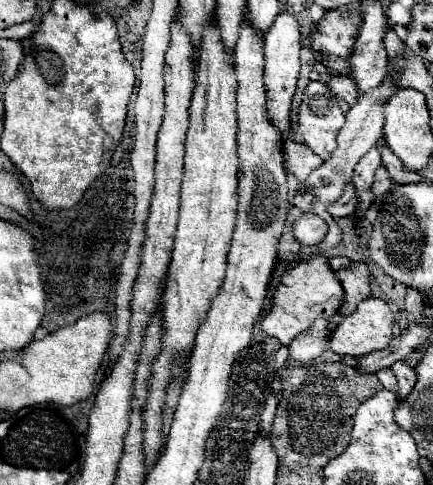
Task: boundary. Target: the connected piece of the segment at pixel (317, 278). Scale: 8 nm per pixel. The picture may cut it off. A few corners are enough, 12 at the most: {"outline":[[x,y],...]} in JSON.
{"outline":[[327,257],[281,275],[263,333],[289,345],[327,315],[343,287]]}

